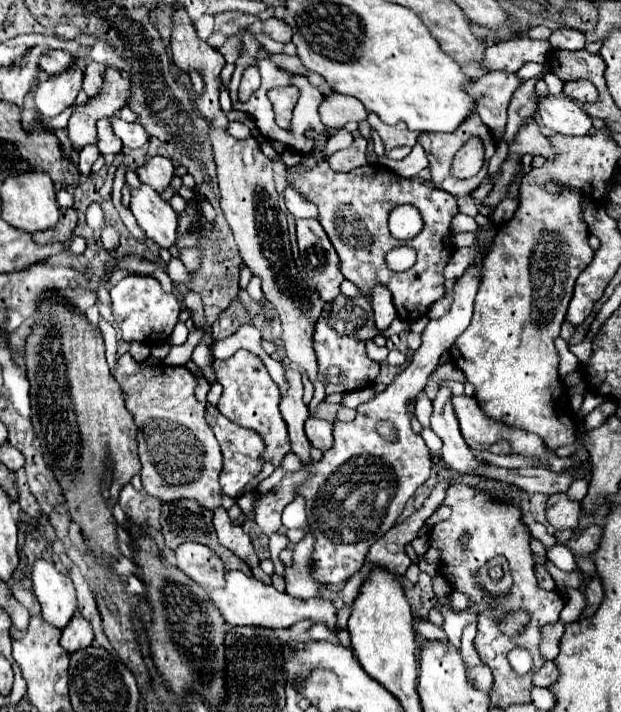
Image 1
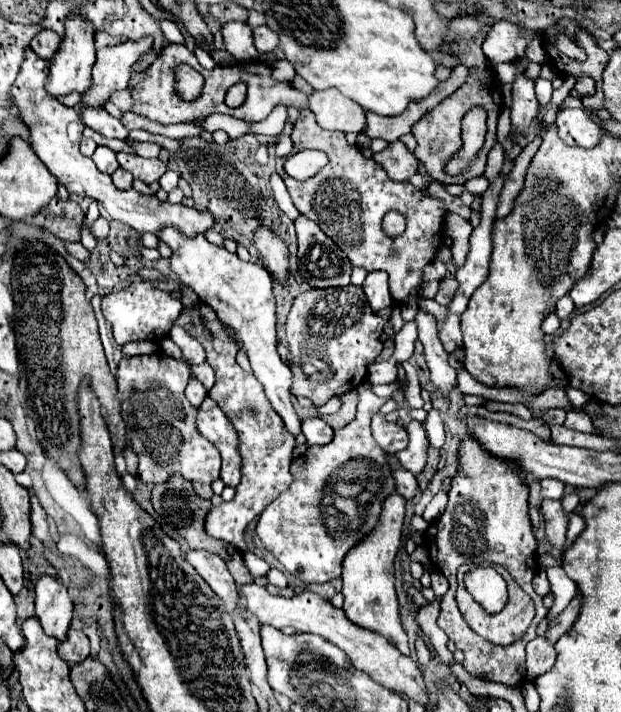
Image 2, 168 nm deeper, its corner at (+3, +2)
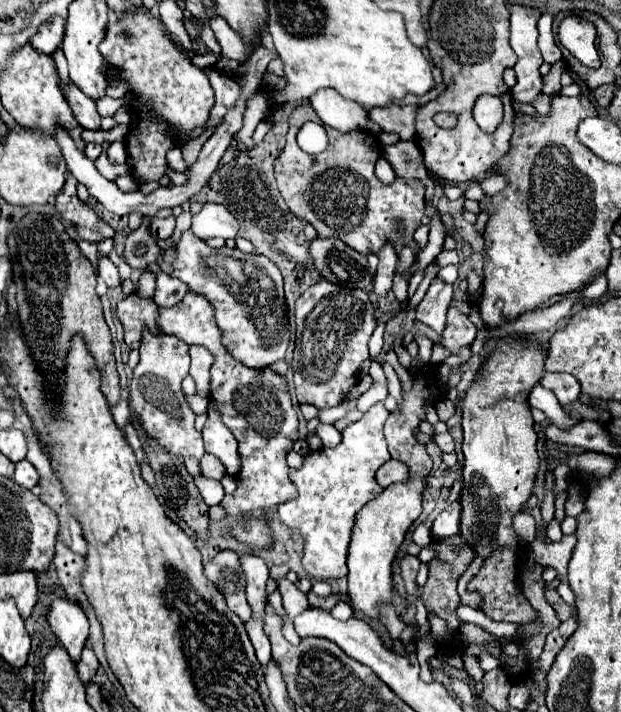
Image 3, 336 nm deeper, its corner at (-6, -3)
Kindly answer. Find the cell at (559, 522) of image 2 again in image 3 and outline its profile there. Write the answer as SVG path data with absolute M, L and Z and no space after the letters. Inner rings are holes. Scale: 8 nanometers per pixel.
M563 536L557 544L533 544L535 562L541 566L551 566L557 570L557 580L567 580L567 564L571 560L573 548L575 548L575 536Z

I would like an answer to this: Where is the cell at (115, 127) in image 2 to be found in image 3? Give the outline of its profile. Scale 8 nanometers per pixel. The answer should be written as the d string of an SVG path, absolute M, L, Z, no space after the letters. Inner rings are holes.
M69 82L65 86L65 98L69 100L69 108L71 108L75 120L81 124L81 128L99 130L101 116L97 114L97 108L95 108L95 100L93 98L85 96L73 82Z

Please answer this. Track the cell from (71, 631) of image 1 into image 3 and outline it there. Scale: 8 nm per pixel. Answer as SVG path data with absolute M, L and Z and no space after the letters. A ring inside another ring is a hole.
M87 646L83 648L83 656L81 656L81 662L77 662L77 670L79 670L79 678L87 684L91 682L91 678L97 674L97 668L99 668L99 662L93 654L93 650Z

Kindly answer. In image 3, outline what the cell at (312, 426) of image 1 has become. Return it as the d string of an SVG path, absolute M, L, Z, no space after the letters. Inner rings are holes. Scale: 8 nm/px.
M319 424L317 426L317 436L321 438L325 448L335 448L341 442L341 432L331 424Z

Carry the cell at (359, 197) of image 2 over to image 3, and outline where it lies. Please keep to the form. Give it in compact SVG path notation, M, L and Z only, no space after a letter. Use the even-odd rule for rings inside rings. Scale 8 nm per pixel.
M301 102L293 114L289 116L289 132L287 132L287 144L281 150L281 154L275 160L275 180L279 186L281 196L285 198L287 206L291 208L291 212L299 218L299 220L307 220L317 232L319 236L327 238L327 236L335 236L339 240L343 240L347 246L355 248L361 254L377 254L379 248L383 244L393 244L397 248L397 252L409 244L413 250L417 250L417 242L413 240L413 232L417 230L417 226L421 226L421 218L425 214L425 200L423 200L423 184L421 180L403 180L403 178L395 178L393 184L383 184L377 176L375 176L375 162L377 156L381 156L381 142L375 134L369 132L337 132L335 128L325 126L327 136L329 136L329 146L325 152L311 156L307 152L303 152L297 146L297 132L305 122L319 122L319 116L313 112L313 106L309 102ZM397 224L401 224L405 228L405 232L397 230Z

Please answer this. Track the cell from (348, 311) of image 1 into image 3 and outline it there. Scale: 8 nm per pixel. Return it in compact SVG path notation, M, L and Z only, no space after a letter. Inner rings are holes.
M319 280L295 302L297 338L293 354L297 400L315 408L337 406L343 392L359 380L359 364L369 358L369 338L377 326L367 290L341 288Z

